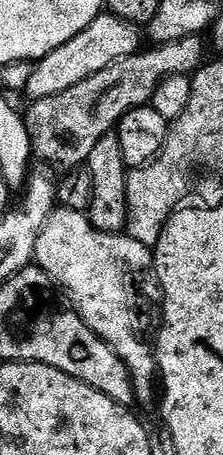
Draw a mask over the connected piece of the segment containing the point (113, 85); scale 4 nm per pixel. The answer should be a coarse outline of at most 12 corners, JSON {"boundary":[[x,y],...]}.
{"boundary":[[201,36],[146,47],[24,117],[34,157],[82,167],[166,78],[206,63]]}

